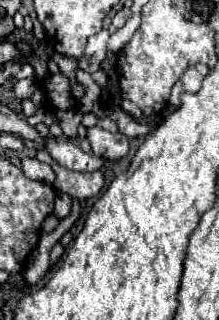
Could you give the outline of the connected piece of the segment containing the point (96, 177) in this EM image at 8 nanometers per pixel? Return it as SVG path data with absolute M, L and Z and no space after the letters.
M39 149L35 155L39 161L49 163L57 175L55 179L55 187L67 195L71 195L77 201L95 197L101 189L103 189L103 173L101 171L93 171L93 173L77 173L71 169L65 169L61 165L57 165L57 161L53 161L53 157L49 157L49 153L45 149Z

